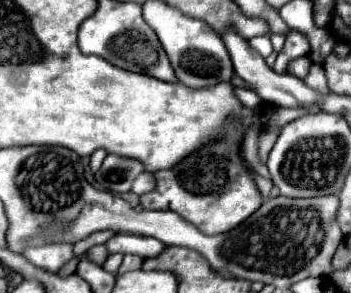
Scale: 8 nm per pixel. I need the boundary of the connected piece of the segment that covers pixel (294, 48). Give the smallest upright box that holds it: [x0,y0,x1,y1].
[274,31,310,73]

